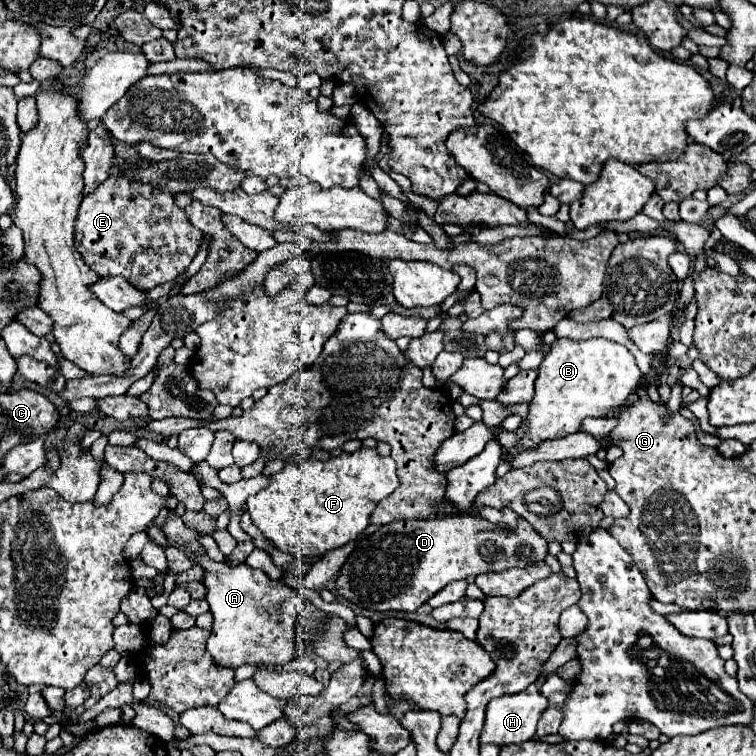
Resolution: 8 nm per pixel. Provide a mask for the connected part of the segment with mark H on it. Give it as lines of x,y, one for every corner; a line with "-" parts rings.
529,685
521,693
505,695
505,697
497,697
497,699
489,701
487,717
485,717
485,725
483,725
479,743
481,745
493,743
497,747
505,747
505,745
519,745
519,743
533,739
537,721
545,709
547,709
547,699
541,695
541,691
535,685

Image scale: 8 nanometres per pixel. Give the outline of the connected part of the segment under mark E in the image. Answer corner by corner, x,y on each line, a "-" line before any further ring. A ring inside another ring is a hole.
115,169
111,171
105,183
101,183
91,195
87,195
81,201
81,209
75,221
75,243
77,249
81,249
85,263
101,277
111,277
111,275
125,277
141,291
149,291
181,275
193,261
201,245
201,239
203,233
197,227
189,225
185,211
173,203
171,193
153,189
151,185
145,183
131,183
125,177
119,177

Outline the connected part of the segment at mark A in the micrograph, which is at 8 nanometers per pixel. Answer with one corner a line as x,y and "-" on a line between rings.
207,555
195,557
195,563
205,569
205,587
211,613
215,617
207,651
215,665
237,669
241,665
283,665
297,655
295,623
303,611
303,597
283,581
265,577
263,571
247,565
229,567
215,563

